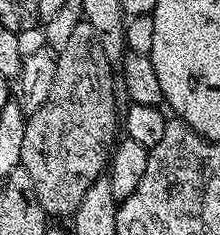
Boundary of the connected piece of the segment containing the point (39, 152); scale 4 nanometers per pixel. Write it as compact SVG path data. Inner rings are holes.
M82 21L76 24L76 32L74 38L66 45L66 49L57 55L58 67L56 68L56 80L52 80L52 92L48 96L48 100L42 105L40 111L40 119L42 118L42 126L35 126L35 124L28 124L24 133L24 146L21 169L28 172L28 176L34 182L34 191L40 200L40 204L46 209L47 215L58 218L69 219L76 212L76 208L80 208L80 200L84 200L84 192L88 192L88 188L92 188L92 184L97 178L103 177L104 171L111 165L112 151L116 145L116 139L120 134L120 110L114 107L114 82L116 86L116 78L110 75L112 70L111 63L107 62L104 52L98 43L96 32L92 28L92 24L88 21Z

